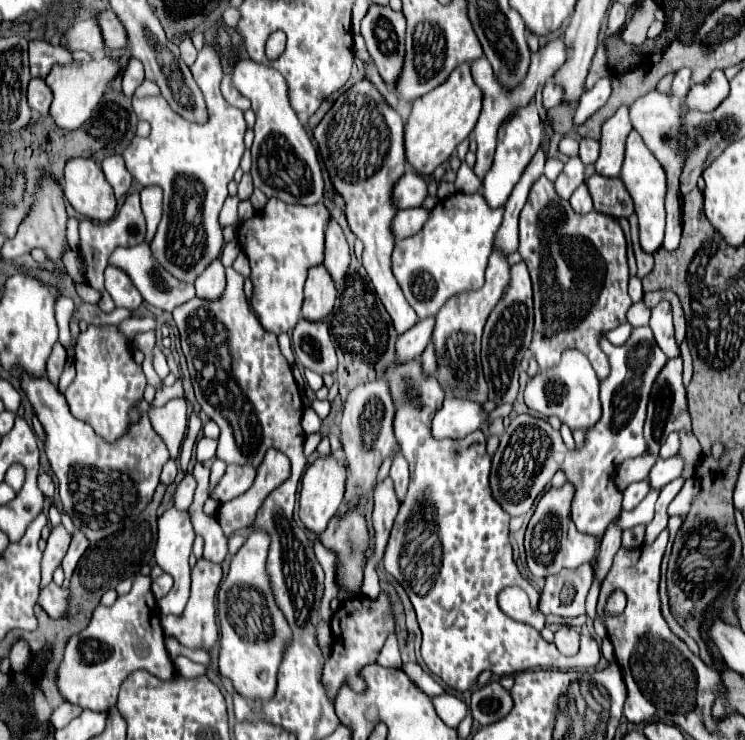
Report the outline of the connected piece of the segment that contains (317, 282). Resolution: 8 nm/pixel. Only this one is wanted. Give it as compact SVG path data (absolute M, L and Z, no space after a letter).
M318 265L316 269L310 269L306 287L304 287L302 317L314 323L326 319L334 307L334 299L336 299L336 287L332 285L328 271L322 265Z

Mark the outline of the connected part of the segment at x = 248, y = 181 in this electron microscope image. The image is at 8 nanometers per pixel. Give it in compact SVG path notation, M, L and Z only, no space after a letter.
M244 173L242 181L238 183L238 197L244 201L250 195L252 195L252 177L250 177L250 173Z

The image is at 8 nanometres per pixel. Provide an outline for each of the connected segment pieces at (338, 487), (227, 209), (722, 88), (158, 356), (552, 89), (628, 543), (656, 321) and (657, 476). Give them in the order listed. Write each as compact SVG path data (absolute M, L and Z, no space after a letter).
M332 455L326 459L316 459L304 473L302 477L302 489L300 489L300 521L304 523L304 527L316 535L320 535L328 521L338 513L338 507L342 503L342 495L344 495L344 465L342 459L334 459Z
M236 195L228 197L224 201L222 213L220 213L220 225L236 225L238 223L238 203L240 203L240 199Z
M718 69L708 81L692 85L682 103L694 111L712 111L724 101L724 95L728 95L728 79L724 77L724 71Z
M158 347L154 348L154 356L155 356L153 359L154 369L156 373L159 375L159 377L163 379L170 373L167 360L162 351Z
M546 81L544 91L542 91L542 105L544 109L552 109L560 103L562 97L562 89L558 85L554 85L554 81Z
M638 525L634 529L628 529L622 533L622 547L636 549L644 543L644 525Z
M668 301L658 303L652 309L652 317L650 317L650 329L654 333L654 339L658 343L658 347L666 353L666 357L678 357L680 349L674 341L674 325L672 325L672 309Z
M674 455L670 459L658 459L648 475L650 489L662 489L664 485L668 485L676 477L680 477L682 469L684 469L684 461L678 455Z

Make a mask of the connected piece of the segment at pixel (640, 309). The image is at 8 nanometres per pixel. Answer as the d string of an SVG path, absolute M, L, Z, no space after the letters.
M638 301L634 303L628 313L626 313L626 319L632 327L640 327L640 325L648 325L648 317L650 317L650 309L644 305L644 301Z

